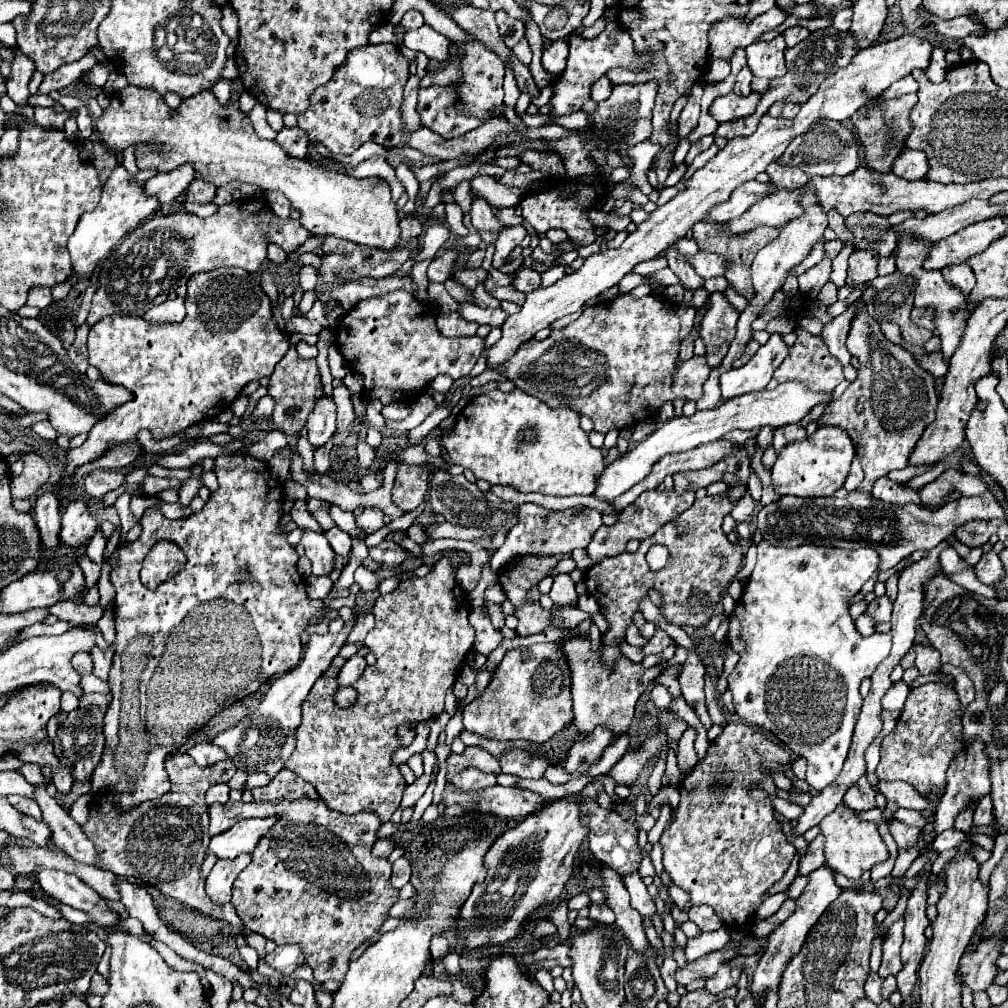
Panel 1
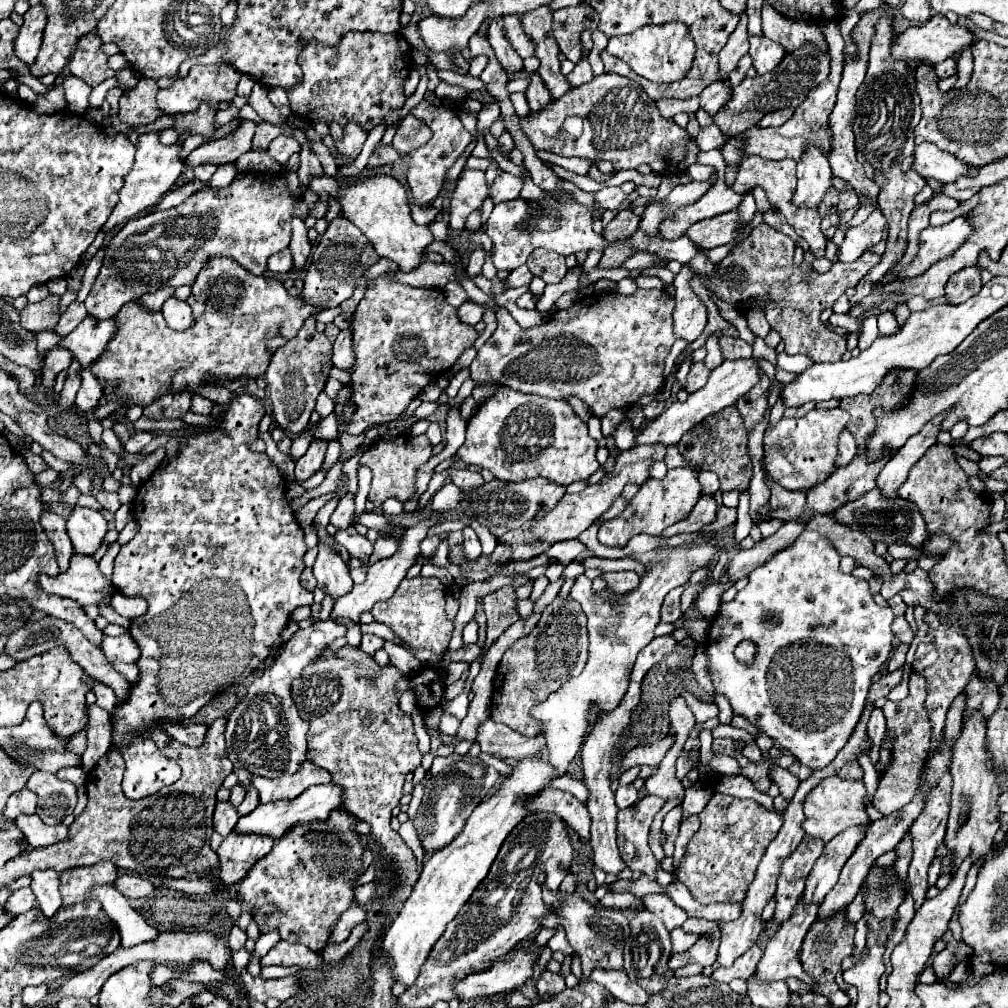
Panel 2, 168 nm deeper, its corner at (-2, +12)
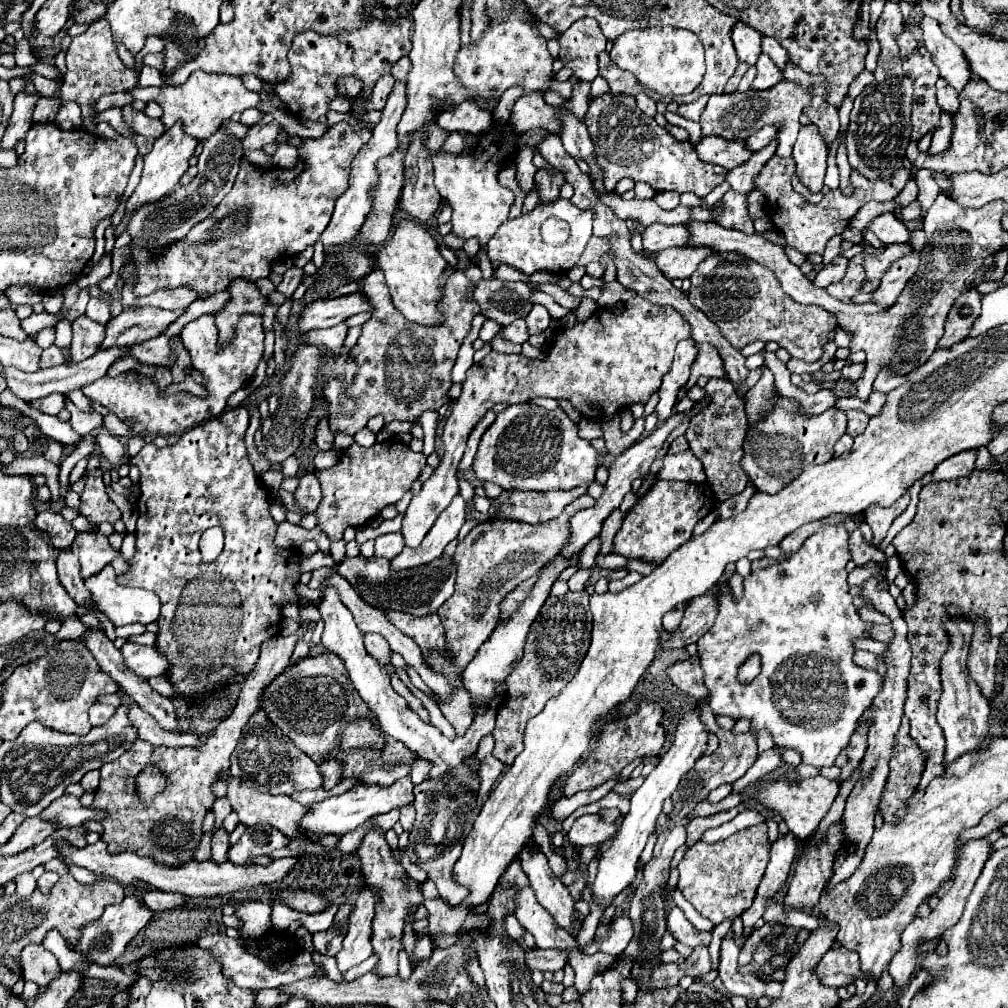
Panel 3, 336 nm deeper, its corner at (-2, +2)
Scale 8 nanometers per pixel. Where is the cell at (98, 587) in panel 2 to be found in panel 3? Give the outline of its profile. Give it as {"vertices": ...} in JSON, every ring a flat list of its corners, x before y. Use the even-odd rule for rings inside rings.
{"vertices":[[112,566,88,578,86,588,94,596,94,606,100,612,104,612,114,626,124,626,134,622,150,624,156,622,160,616,158,596,142,588,130,588,118,584]]}

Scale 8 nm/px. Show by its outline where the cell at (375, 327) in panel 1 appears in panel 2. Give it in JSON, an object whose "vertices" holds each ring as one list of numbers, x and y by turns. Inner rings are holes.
{"vertices":[[386,274,374,278,368,282,366,294,360,300,354,318,352,318,352,348,356,352,356,362,350,368,352,374,352,396,350,402,354,404,354,416,348,426,342,424,342,404,336,406,336,414,340,420,340,432,348,434,360,434,362,422,366,426,374,424,386,424,390,420,396,420,404,408,410,404,412,398,420,394,420,390,440,372,452,368,452,364,458,360,458,356,474,344,478,338,478,332,474,326,462,324,456,316,456,308,450,306,442,294,442,290,428,290,428,288,412,288,404,284,396,284,386,278]]}

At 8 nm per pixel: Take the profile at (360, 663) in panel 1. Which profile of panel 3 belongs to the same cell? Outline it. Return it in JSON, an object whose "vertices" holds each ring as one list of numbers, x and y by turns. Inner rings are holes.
{"vertices":[[364,634,364,646,368,654,380,660,380,666,384,666,390,674,396,670,390,662,390,646,382,634]]}

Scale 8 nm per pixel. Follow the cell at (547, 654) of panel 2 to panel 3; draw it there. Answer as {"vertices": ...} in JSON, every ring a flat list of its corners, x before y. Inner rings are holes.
{"vertices":[[566,592,564,596,548,596,544,602,544,608,540,610,540,616,536,616,536,622,532,622,532,628,528,632,528,648,524,648,522,660,514,666,510,676,506,678,508,684,508,694,504,698,504,708,500,708,496,716,496,728,494,728,494,750,492,754,510,766,514,758,522,752,524,748,524,728,530,718,534,718,540,710,544,710,544,704,552,698,558,696,560,690,568,684,568,680,576,674,576,668,580,666,580,660,584,660,590,644,590,632,592,632,592,612,588,606,588,592]]}

